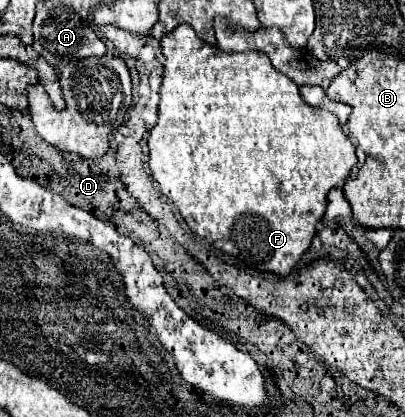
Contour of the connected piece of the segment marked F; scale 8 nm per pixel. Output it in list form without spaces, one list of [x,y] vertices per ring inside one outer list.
[[[181,24],[171,34],[163,36],[161,48],[165,54],[165,68],[163,68],[163,82],[159,92],[161,96],[159,120],[149,136],[149,168],[157,184],[161,186],[161,192],[177,204],[177,210],[181,212],[187,226],[197,236],[207,240],[213,248],[221,252],[229,252],[229,256],[239,258],[243,264],[259,272],[291,272],[301,260],[301,256],[307,252],[307,248],[311,246],[313,236],[317,234],[317,224],[325,214],[329,190],[337,188],[343,180],[347,180],[353,164],[357,164],[355,146],[343,134],[337,116],[333,112],[317,110],[303,104],[303,98],[299,96],[299,88],[285,74],[277,72],[263,52],[237,52],[237,54],[219,52],[215,46],[199,40],[195,30],[187,24]]]

